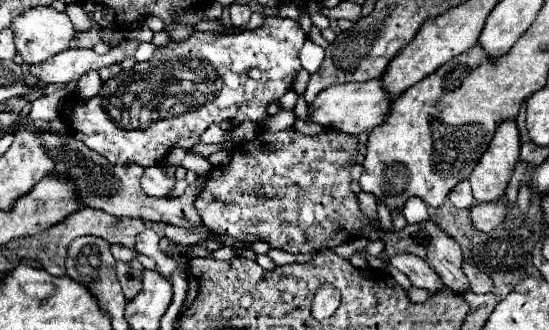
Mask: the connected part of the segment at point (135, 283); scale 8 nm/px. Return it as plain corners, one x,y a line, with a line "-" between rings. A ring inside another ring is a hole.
118,261
116,273
118,273
118,279
120,279
120,285
122,285
122,291
124,291
126,299
128,301
134,299
140,293
140,287
142,287
142,271
130,267
128,263

